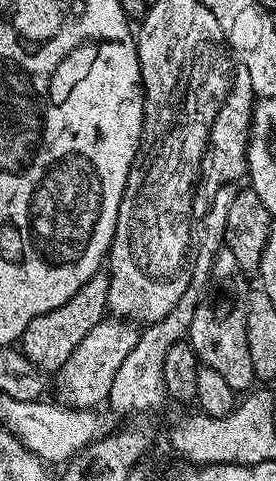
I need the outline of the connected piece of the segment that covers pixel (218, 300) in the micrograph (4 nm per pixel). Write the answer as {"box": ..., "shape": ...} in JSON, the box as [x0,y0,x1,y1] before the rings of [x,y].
{"box":[189,249,256,393],"shape":[[[222,249],[217,252],[209,273],[208,285],[193,316],[189,342],[197,353],[200,364],[219,374],[229,389],[247,393],[256,386],[253,360],[249,357],[249,345],[245,341],[245,313],[247,312],[248,272],[237,265],[237,257]]]}

